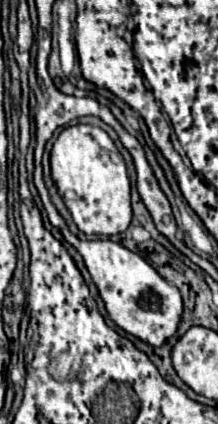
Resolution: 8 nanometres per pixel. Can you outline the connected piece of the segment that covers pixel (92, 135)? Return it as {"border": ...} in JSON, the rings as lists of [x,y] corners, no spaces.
{"border":[[[71,125],[63,129],[51,151],[51,175],[75,225],[85,235],[115,235],[127,231],[131,223],[127,167],[103,129],[93,125]]]}

